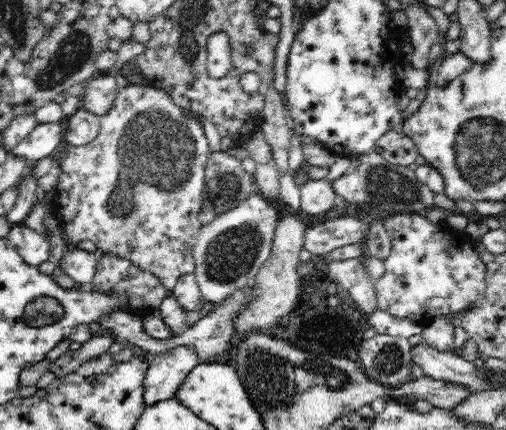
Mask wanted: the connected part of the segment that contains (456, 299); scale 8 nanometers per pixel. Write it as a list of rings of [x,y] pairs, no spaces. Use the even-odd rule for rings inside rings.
[[[420,214],[385,215],[381,220],[392,240],[392,249],[383,261],[384,276],[375,280],[380,310],[420,322],[426,316],[456,313],[483,299],[487,266],[474,252],[476,241],[469,235],[454,232],[443,223],[434,225]]]

